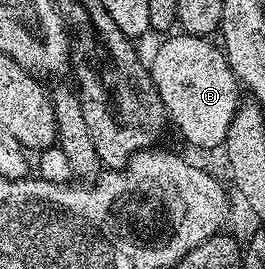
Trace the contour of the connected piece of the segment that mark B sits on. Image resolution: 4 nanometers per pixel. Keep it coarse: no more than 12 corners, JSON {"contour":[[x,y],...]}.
{"contour":[[184,31],[148,66],[186,146],[224,146],[243,101],[212,40]]}

